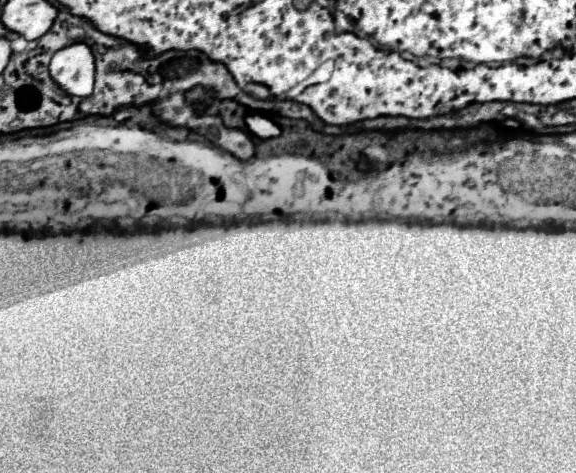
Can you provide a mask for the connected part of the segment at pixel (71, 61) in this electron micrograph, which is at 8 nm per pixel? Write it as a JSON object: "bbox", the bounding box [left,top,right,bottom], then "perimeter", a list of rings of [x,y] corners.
{"bbox":[49,41,95,97],"perimeter":[[[79,41],[59,49],[49,63],[49,73],[65,93],[77,97],[91,95],[95,75],[95,57],[91,47]]]}

